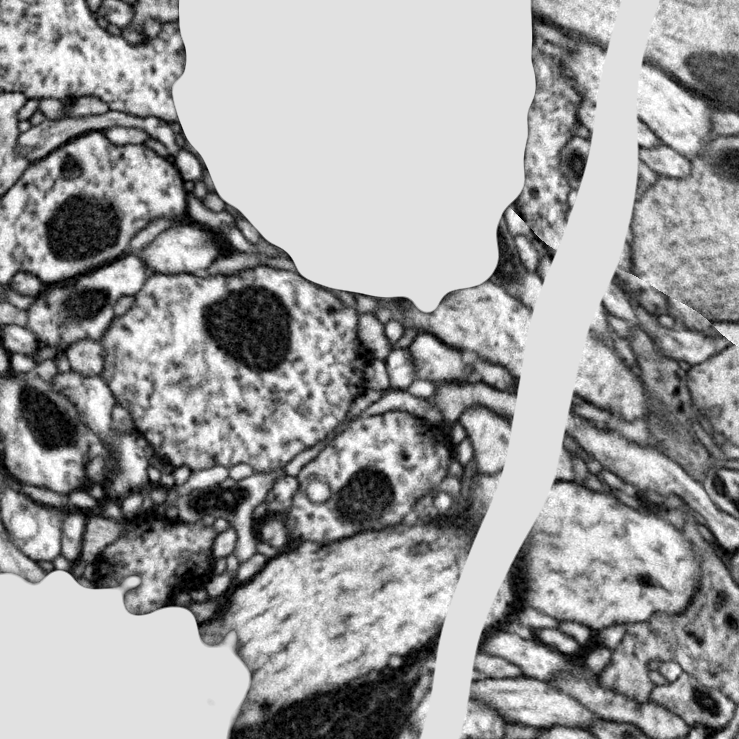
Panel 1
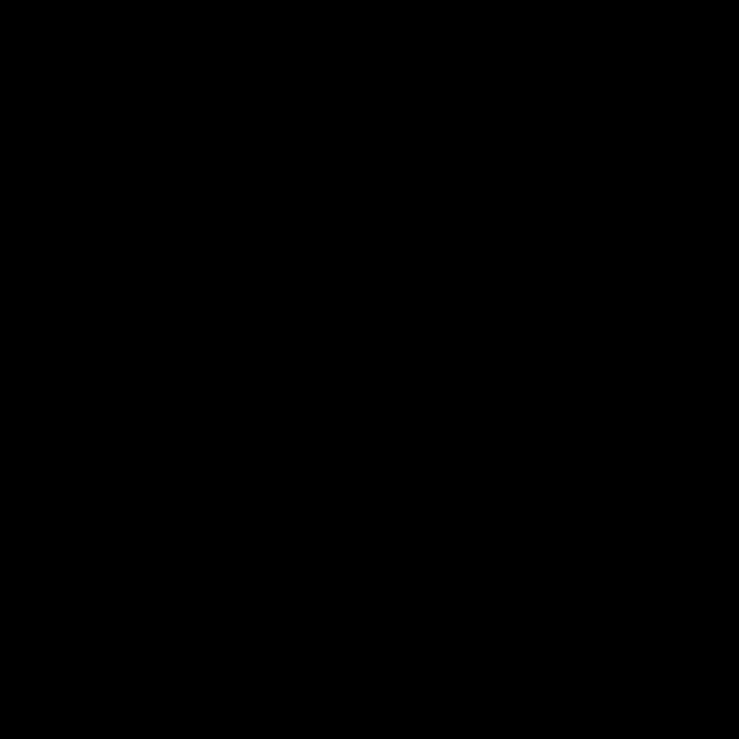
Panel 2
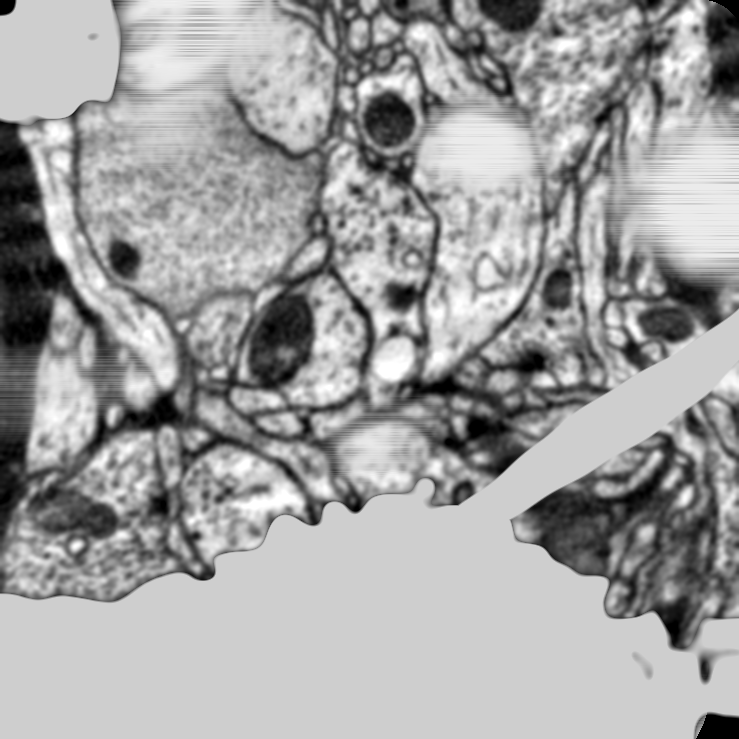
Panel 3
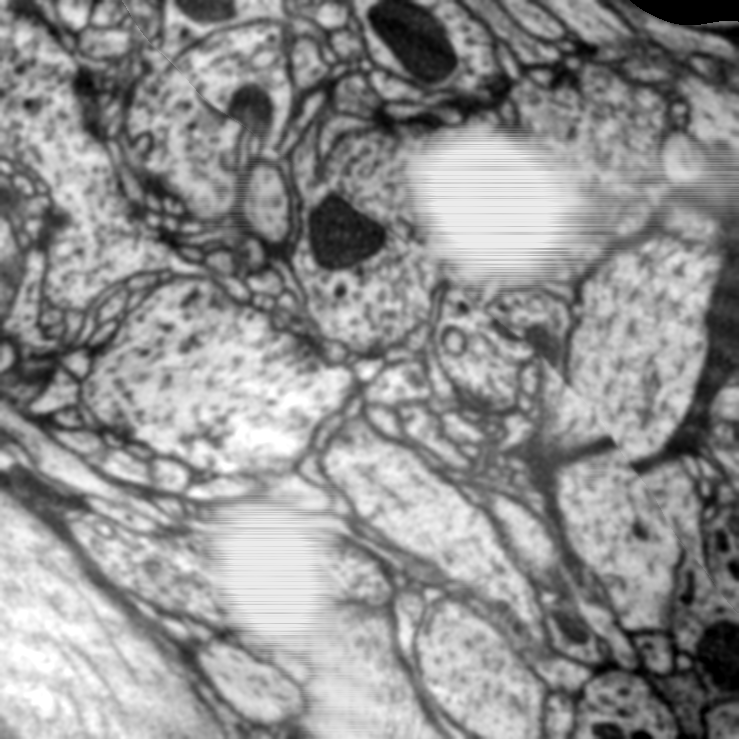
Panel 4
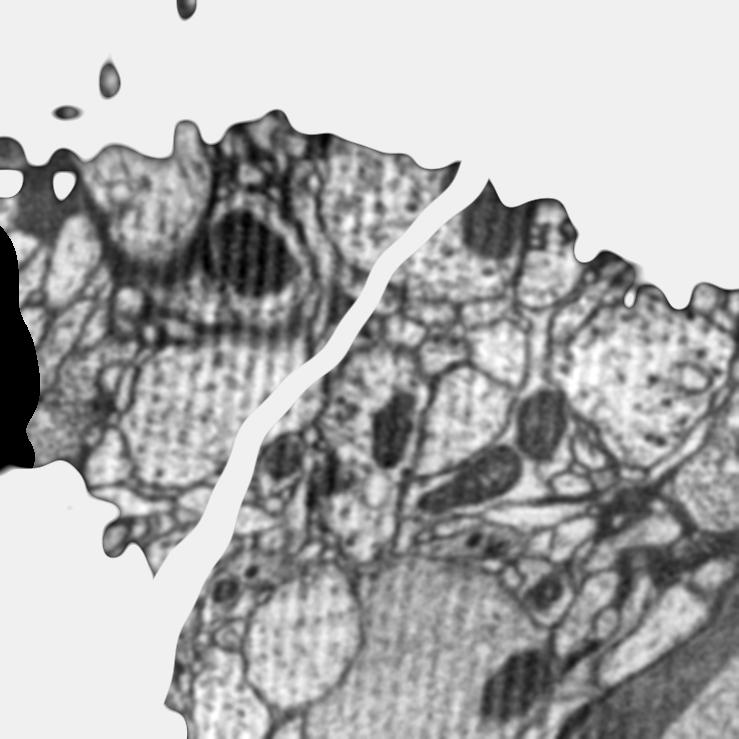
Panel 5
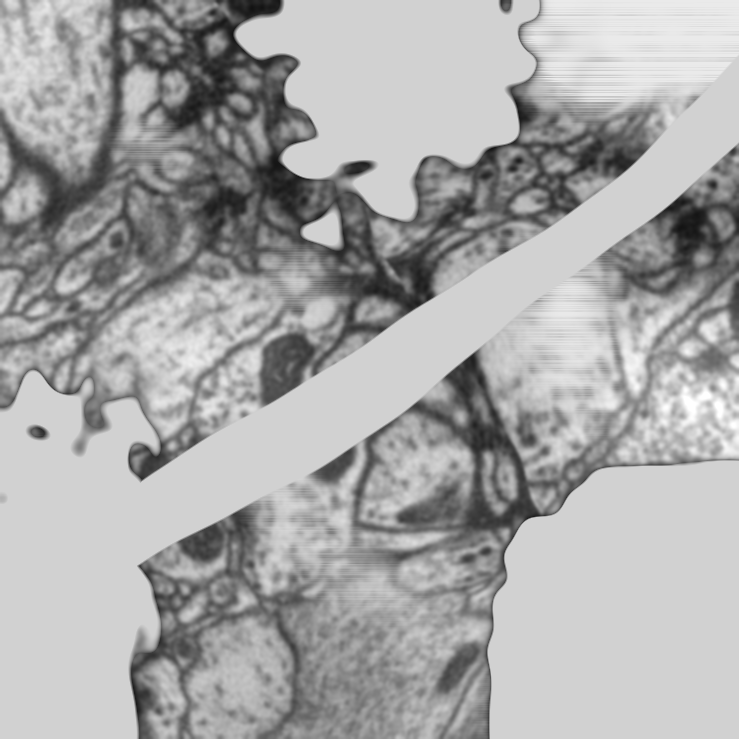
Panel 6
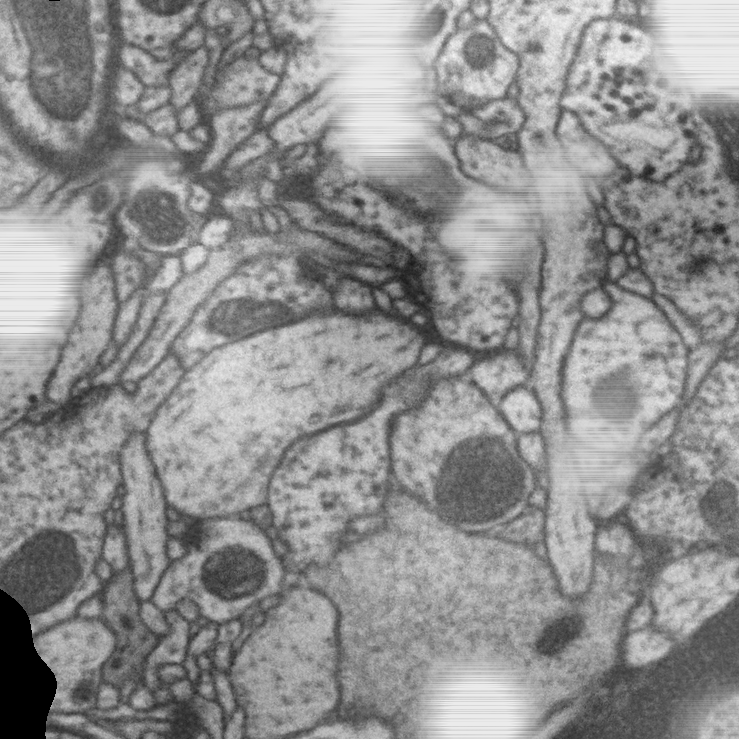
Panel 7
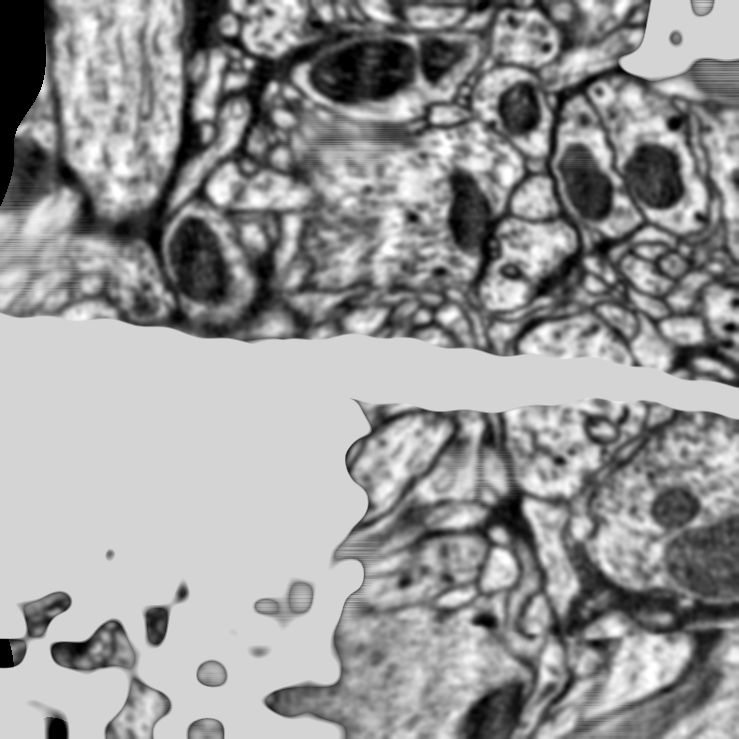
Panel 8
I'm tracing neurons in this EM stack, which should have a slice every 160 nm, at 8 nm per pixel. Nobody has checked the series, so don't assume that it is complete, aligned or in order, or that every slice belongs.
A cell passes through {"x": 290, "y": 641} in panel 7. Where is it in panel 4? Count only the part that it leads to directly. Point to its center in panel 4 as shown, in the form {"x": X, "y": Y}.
{"x": 469, "y": 672}

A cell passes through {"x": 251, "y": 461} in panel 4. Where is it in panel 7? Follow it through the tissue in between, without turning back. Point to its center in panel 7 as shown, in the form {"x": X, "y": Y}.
{"x": 627, "y": 369}

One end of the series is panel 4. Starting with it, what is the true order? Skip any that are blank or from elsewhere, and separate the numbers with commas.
4, 1, 5, 8, 6, 3, 7

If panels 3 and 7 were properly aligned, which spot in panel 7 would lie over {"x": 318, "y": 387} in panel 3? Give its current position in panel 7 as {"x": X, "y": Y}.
{"x": 477, "y": 424}

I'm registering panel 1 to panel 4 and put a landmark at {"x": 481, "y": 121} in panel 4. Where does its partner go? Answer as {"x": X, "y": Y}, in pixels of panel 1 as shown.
{"x": 137, "y": 470}

